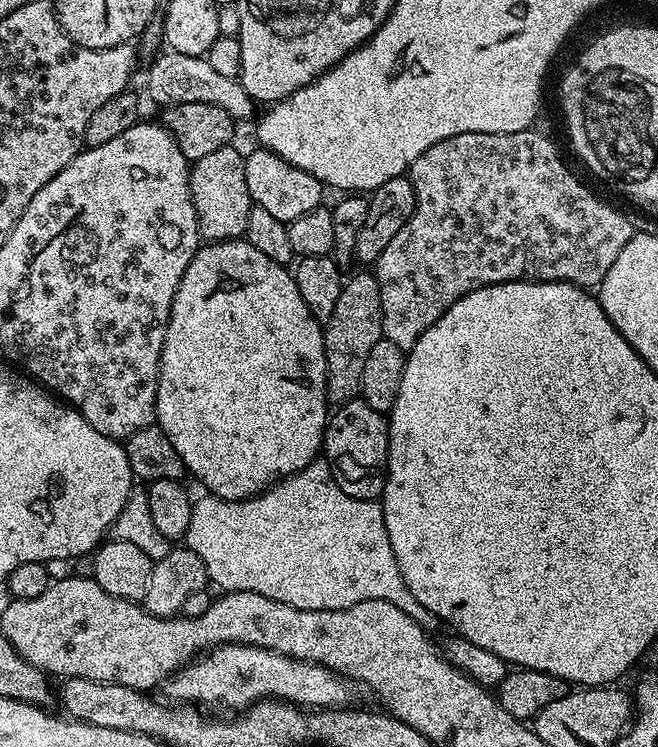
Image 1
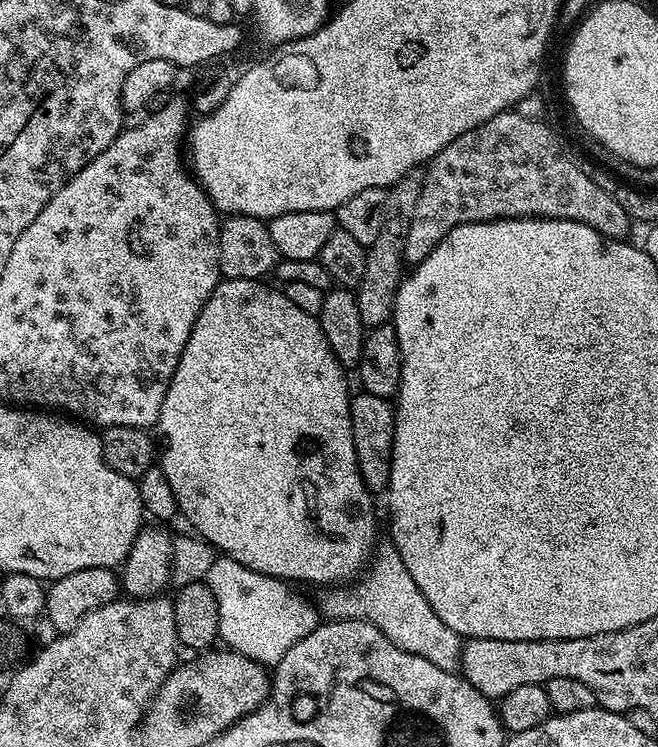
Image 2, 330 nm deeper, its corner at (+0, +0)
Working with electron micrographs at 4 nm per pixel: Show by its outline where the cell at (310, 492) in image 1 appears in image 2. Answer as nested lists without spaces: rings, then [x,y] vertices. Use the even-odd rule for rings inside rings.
[[[391,543],[383,544],[379,545],[366,571],[351,587],[336,586],[325,591],[328,593],[318,601],[319,611],[328,620],[370,622],[378,626],[394,646],[418,654],[418,658],[426,658],[426,662],[434,662],[434,666],[442,666],[442,670],[456,672],[460,666],[462,637],[434,614],[430,602],[426,602],[426,594],[422,594],[414,578],[410,578],[410,570],[406,570],[406,562],[402,562],[398,550]]]

